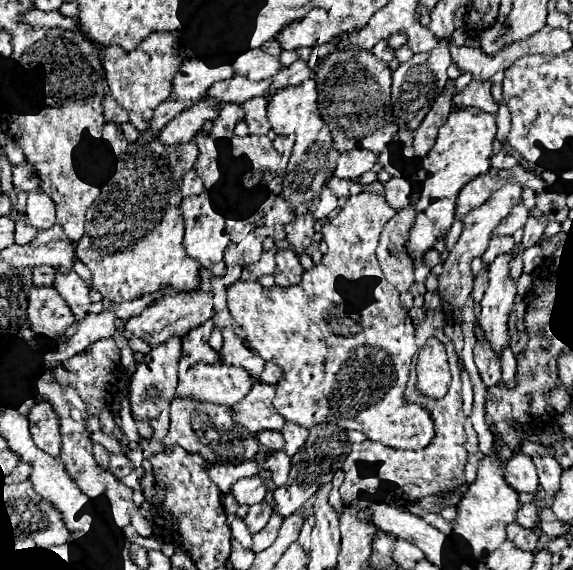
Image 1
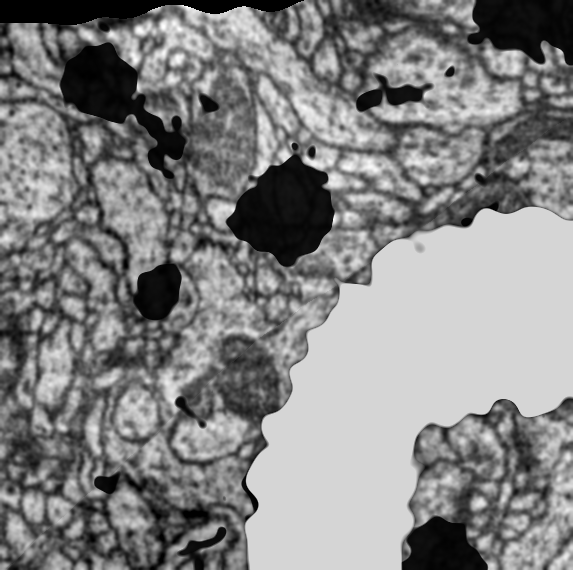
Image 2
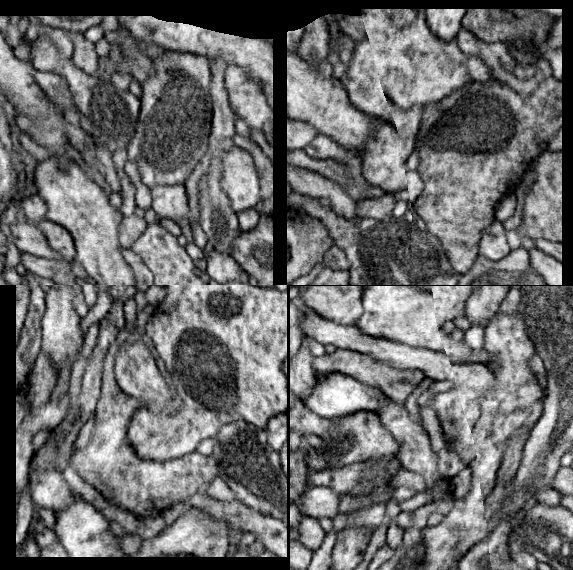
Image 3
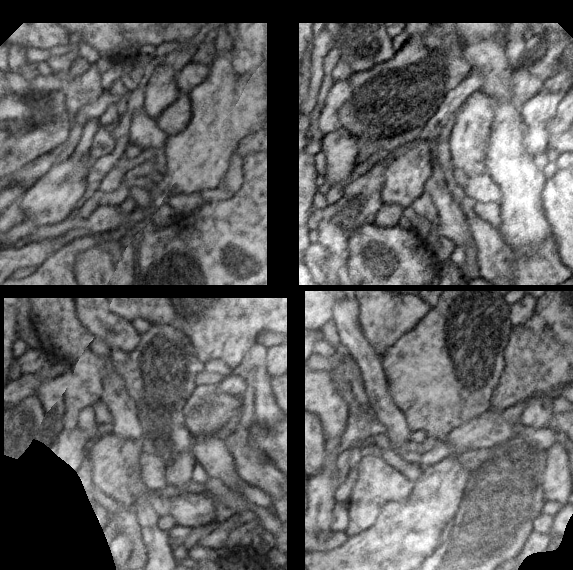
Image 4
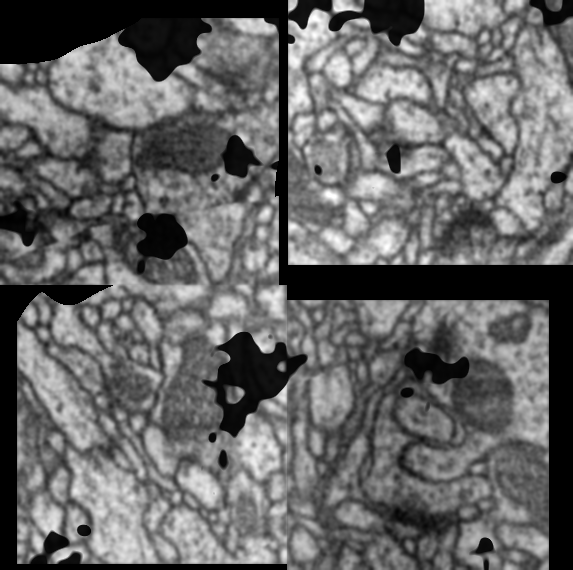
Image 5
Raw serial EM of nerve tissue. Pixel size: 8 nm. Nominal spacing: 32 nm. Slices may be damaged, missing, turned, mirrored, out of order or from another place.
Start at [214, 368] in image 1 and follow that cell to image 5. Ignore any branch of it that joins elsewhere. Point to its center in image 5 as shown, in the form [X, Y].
[380, 84]

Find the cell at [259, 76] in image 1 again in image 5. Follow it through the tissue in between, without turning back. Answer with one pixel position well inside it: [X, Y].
[10, 138]

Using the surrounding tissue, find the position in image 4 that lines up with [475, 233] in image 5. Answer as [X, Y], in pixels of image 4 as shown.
[253, 569]

